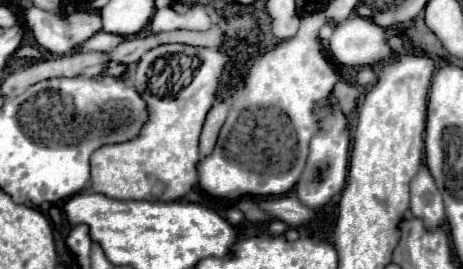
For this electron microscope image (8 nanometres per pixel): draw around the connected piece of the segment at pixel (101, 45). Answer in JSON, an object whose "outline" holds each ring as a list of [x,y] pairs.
{"outline":[[[97,32],[93,34],[93,38],[89,38],[79,50],[111,50],[117,44],[121,44],[123,38],[117,34],[105,34],[105,32]]]}

